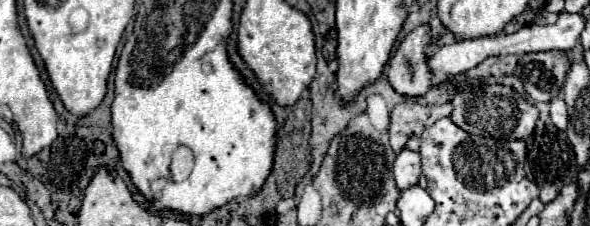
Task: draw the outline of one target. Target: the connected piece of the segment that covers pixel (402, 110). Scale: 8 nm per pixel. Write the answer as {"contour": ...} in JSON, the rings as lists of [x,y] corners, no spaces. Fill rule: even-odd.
{"contour":[[[405,100],[397,104],[391,112],[389,124],[389,144],[395,154],[399,154],[411,136],[421,136],[421,132],[435,124],[439,118],[451,114],[451,104],[435,104],[435,106],[421,106],[415,100]]]}

